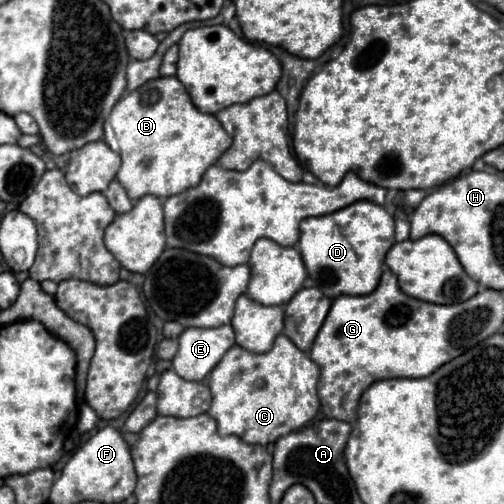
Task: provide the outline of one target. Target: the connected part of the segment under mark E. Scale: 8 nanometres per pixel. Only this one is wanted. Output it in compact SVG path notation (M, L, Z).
M232 326L186 328L180 334L180 346L172 360L172 366L184 380L202 382L232 346Z

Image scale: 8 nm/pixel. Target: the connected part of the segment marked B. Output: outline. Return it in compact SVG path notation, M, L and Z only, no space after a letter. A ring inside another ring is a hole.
M156 78L134 92L128 92L116 102L110 116L104 122L104 140L106 144L122 156L122 166L118 170L118 180L132 200L138 200L146 194L168 198L176 196L192 186L196 186L204 172L220 160L220 156L230 148L232 138L226 134L222 124L212 114L202 114L190 100L186 88L178 78Z

